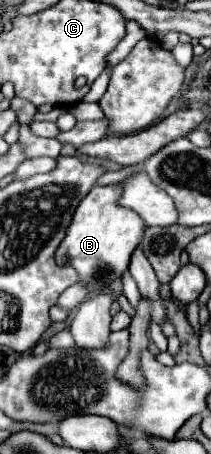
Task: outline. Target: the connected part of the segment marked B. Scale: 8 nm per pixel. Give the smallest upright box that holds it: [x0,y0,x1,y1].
[56,184,144,296]

